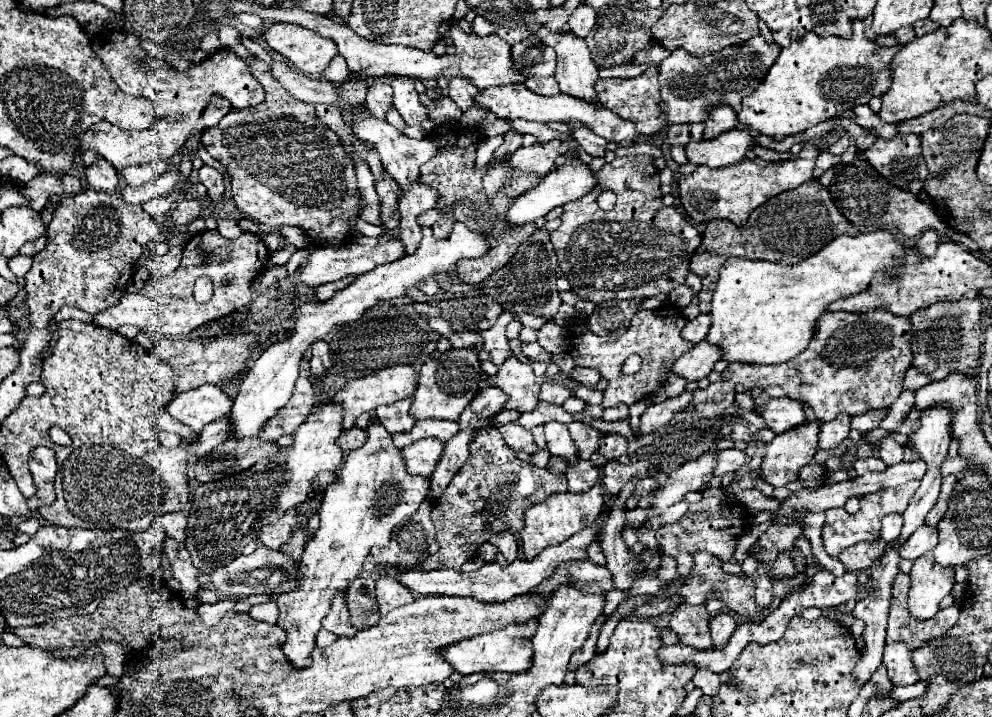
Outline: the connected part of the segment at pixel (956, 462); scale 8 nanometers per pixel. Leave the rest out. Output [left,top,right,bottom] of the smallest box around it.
[940,454,966,476]

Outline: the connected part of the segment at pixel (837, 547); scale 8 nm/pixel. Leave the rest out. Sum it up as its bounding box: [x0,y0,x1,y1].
[824,480,920,558]

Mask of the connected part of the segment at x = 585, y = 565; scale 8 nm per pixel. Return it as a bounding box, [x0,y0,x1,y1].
[534,560,614,596]

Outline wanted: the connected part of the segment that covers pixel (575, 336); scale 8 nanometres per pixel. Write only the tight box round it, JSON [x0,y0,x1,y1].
[572,305,694,408]

